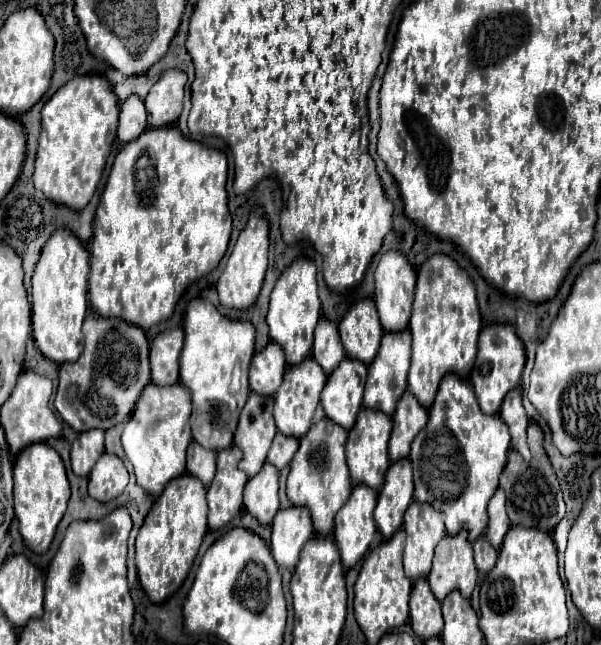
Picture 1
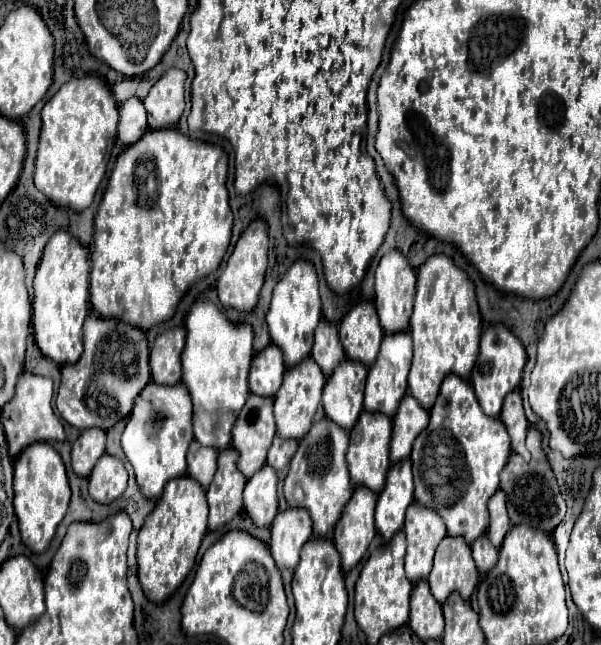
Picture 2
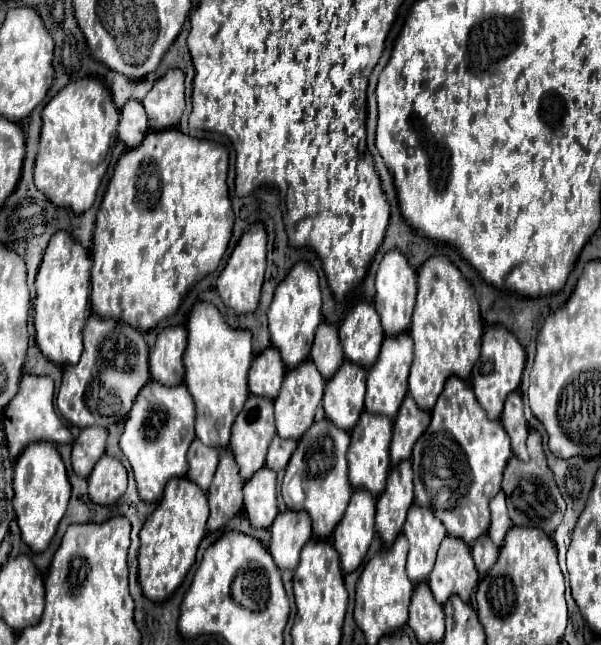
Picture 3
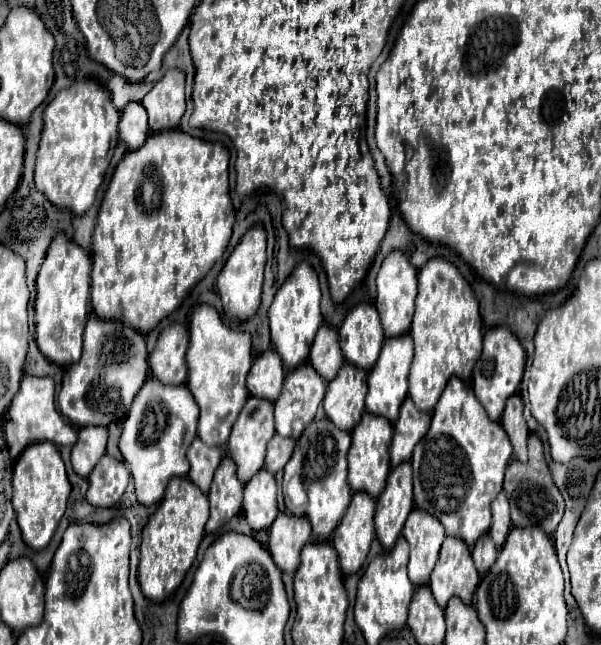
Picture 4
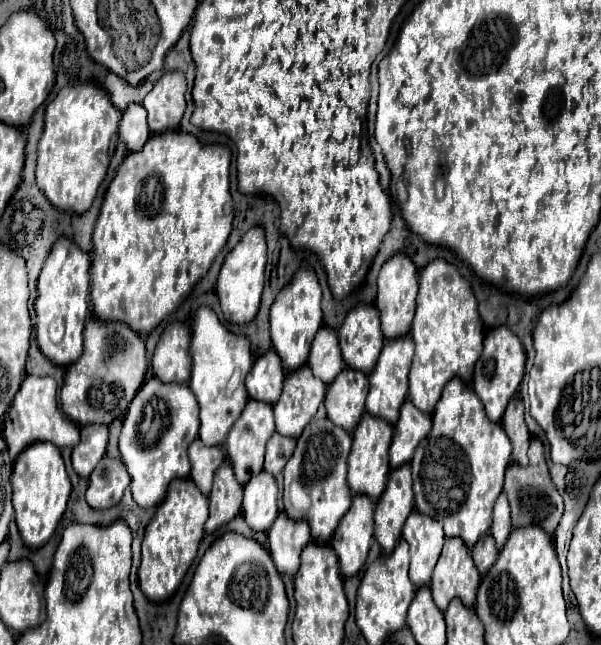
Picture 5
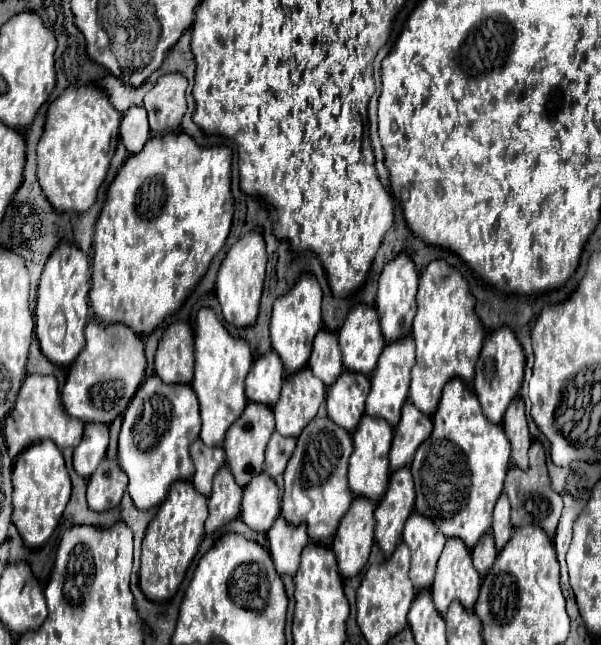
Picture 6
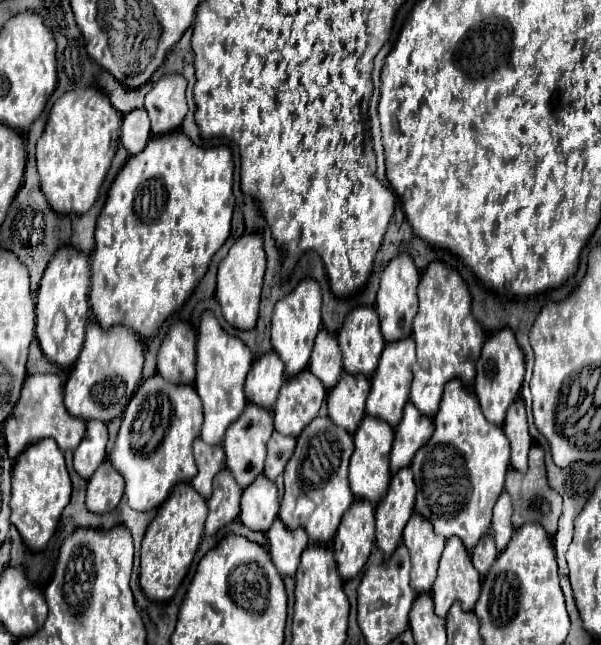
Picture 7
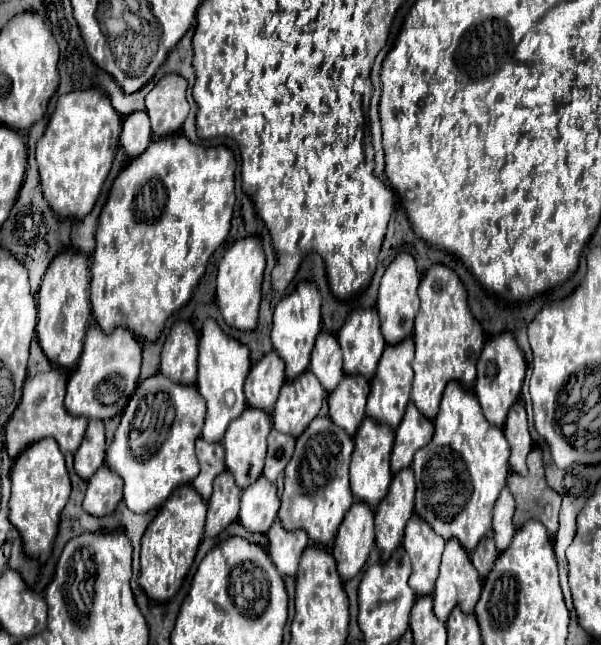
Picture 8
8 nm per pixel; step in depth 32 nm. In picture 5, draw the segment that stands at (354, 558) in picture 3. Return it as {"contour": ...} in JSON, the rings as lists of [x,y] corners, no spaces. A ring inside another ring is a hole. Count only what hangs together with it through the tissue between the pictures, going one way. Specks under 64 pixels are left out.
{"contour":[[[354,496],[350,510],[332,536],[342,576],[354,576],[364,566],[374,536],[374,502],[368,496]]]}

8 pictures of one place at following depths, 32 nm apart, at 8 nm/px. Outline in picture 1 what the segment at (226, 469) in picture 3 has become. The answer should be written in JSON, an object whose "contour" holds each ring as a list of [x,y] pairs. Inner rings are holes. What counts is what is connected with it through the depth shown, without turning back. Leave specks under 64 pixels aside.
{"contour":[[[236,446],[218,452],[218,470],[206,494],[210,508],[208,526],[212,530],[228,524],[244,508],[242,490],[248,482],[248,476],[238,470],[240,458],[242,452]]]}

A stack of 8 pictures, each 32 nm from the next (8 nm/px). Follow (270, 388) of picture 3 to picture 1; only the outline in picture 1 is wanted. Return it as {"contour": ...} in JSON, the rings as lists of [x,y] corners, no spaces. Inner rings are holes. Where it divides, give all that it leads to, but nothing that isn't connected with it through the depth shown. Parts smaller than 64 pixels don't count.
{"contour":[[[270,342],[264,350],[254,354],[250,364],[250,390],[260,396],[272,396],[280,384],[286,370],[286,360],[282,348]]]}

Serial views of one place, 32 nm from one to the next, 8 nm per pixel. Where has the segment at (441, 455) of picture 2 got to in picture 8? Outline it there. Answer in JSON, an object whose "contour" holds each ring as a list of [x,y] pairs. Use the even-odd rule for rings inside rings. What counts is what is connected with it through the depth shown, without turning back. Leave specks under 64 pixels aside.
{"contour":[[[450,382],[446,386],[446,392],[442,396],[440,412],[434,418],[434,438],[426,448],[420,448],[414,456],[412,470],[416,474],[416,514],[422,516],[442,538],[450,540],[456,538],[466,552],[472,552],[478,542],[490,532],[492,526],[492,508],[500,494],[500,490],[506,486],[506,476],[510,472],[508,468],[508,456],[510,446],[504,438],[502,428],[492,426],[486,422],[482,408],[478,404],[478,398],[472,390],[462,388],[458,382]]]}

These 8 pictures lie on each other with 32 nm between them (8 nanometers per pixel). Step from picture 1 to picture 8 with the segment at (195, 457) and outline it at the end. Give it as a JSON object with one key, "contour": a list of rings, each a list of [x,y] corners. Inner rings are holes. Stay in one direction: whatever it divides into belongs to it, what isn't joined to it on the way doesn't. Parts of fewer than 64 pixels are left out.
{"contour":[[[198,438],[196,456],[200,462],[200,474],[196,476],[192,486],[208,502],[208,498],[212,496],[214,478],[226,470],[224,468],[224,448],[222,448],[222,444],[208,444],[202,438]]]}

